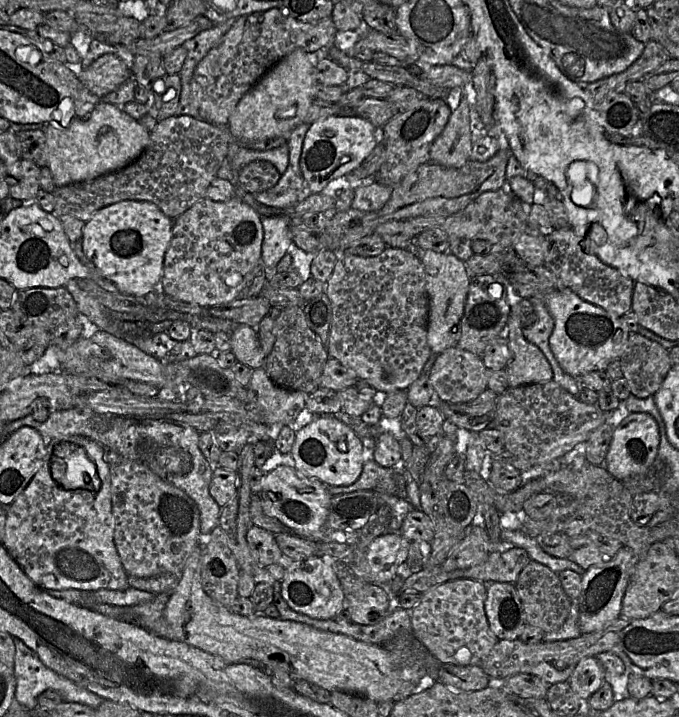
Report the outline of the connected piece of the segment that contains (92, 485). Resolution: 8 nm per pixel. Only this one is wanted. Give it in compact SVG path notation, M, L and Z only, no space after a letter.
M72 460L72 464L66 469L54 472L53 477L58 483L62 483L66 489L99 489L96 468L89 460Z

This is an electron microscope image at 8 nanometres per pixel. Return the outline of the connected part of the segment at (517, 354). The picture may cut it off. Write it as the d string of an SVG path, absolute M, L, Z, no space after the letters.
M514 303L503 330L510 349L510 360L505 367L509 387L544 383L552 380L553 372L541 350L522 334L519 307Z

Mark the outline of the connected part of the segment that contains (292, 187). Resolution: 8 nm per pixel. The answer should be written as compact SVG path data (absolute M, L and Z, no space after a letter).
M301 124L290 134L286 143L289 149L289 164L286 171L281 174L278 183L272 188L252 193L253 198L260 204L288 211L289 208L304 200L304 177L300 168L305 136L311 124Z

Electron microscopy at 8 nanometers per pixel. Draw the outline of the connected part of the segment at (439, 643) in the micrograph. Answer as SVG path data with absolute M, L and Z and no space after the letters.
M472 579L449 581L432 590L421 593L420 602L410 610L412 632L440 665L480 666L482 659L490 653L499 641L491 631L486 616L486 597L487 585Z

